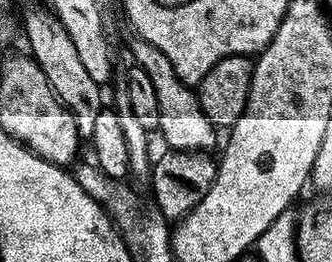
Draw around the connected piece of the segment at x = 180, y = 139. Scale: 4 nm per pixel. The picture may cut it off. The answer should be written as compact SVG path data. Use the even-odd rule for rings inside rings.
M136 38L133 39L132 56L134 64L146 72L154 85L158 98L158 132L164 135L169 149L177 152L208 152L216 144L217 129L206 118L200 105L200 97L189 85L174 74L174 66L170 66L170 58L158 50L158 46L150 46L150 42Z

